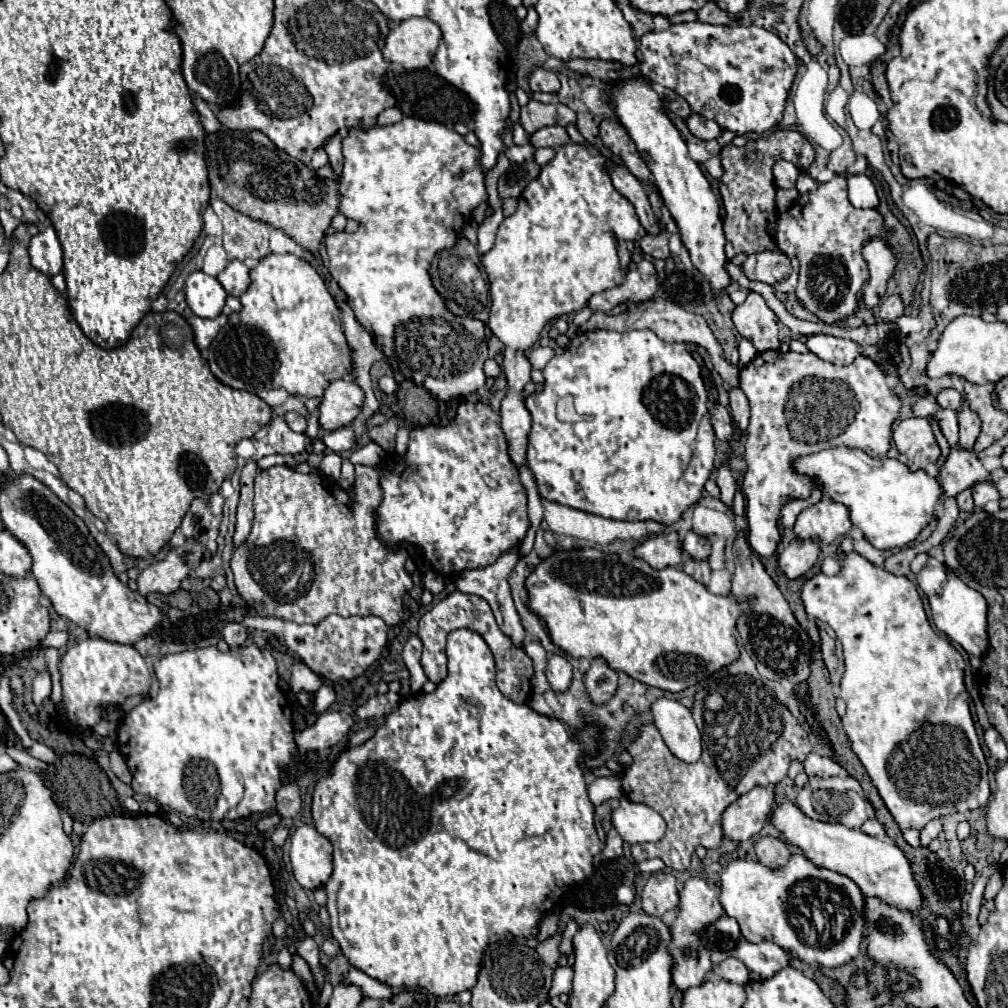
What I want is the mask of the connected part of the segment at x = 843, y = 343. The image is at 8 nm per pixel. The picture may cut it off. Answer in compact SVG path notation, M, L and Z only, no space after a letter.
M811 335L807 337L807 347L819 359L829 361L833 365L849 365L859 355L857 345L853 341L831 337L831 335Z

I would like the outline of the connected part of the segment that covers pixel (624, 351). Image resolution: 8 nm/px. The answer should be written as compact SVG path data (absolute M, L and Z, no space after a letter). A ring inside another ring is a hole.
M603 329L581 331L571 339L563 353L555 355L545 365L541 373L545 377L543 391L527 397L527 409L533 415L533 427L529 433L529 469L535 475L541 497L605 519L653 519L661 525L679 521L681 513L701 499L705 483L715 469L715 433L709 425L709 399L701 379L701 367L683 343L665 343L651 329L633 329L625 333ZM679 377L691 377L691 385L695 385L695 405L675 405L679 393L683 393L683 381L679 381ZM563 395L573 395L577 411L587 413L593 419L585 421L585 425L559 421L555 417L555 403ZM695 437L697 445L691 457L691 443Z

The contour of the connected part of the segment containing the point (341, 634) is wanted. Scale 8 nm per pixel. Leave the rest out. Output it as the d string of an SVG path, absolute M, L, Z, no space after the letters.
M249 615L244 617L241 624L247 629L261 629L261 631L281 637L291 651L301 655L303 663L311 671L315 671L335 683L343 677L355 679L355 677L365 675L367 669L381 659L381 651L387 643L387 625L381 617L375 617L375 615L367 615L367 617L329 615L319 625L297 625L293 621L285 621L285 619L277 619L277 617Z

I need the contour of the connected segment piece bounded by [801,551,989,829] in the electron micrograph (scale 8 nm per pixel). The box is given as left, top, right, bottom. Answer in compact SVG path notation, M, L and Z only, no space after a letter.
M849 551L835 577L817 573L807 579L801 599L807 615L829 623L843 645L845 673L839 693L847 703L843 729L897 825L901 829L923 829L935 817L983 807L989 799L987 761L969 711L969 693L963 683L965 659L931 627L915 583Z

